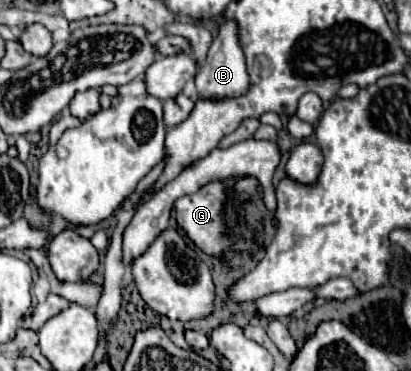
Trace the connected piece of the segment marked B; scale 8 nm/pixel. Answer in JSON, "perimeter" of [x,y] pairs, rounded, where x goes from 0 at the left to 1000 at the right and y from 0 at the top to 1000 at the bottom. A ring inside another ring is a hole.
{"perimeter":[[[550,54],[535,70],[530,97],[521,102],[501,167],[487,178],[477,199],[477,237],[491,264],[550,264],[550,259],[589,259],[603,243],[603,194],[594,167],[594,140],[579,119],[579,65],[569,54]]]}

